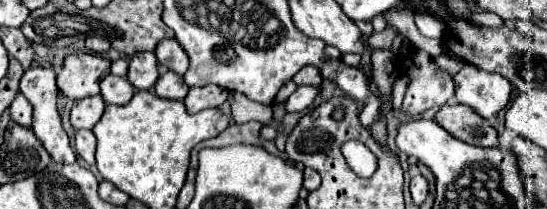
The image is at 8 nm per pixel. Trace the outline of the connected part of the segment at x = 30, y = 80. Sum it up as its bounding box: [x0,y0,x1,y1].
[21,67,75,163]

